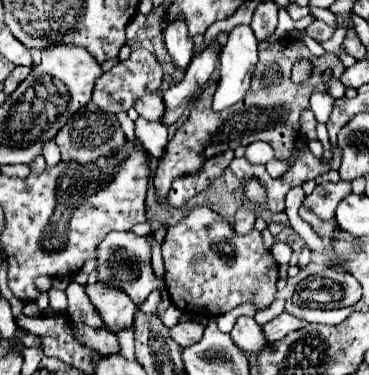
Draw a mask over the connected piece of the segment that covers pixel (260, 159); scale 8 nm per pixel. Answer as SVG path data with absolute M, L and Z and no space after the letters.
M254 141L252 145L246 147L246 159L252 163L252 165L264 165L268 161L274 159L274 151L268 143L262 143L262 141Z

